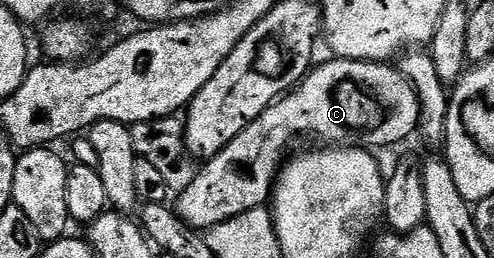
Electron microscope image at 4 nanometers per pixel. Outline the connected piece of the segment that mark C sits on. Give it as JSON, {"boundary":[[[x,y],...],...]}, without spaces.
{"boundary":[[[346,57],[325,61],[321,66],[310,68],[304,79],[293,86],[284,97],[259,115],[219,155],[204,162],[198,168],[194,181],[176,198],[175,212],[182,221],[196,231],[208,231],[252,209],[260,209],[270,200],[279,170],[290,156],[293,144],[300,137],[314,137],[314,142],[329,147],[368,147],[370,150],[385,149],[397,145],[418,132],[421,123],[421,100],[415,87],[399,70],[380,61],[352,61]]]}

